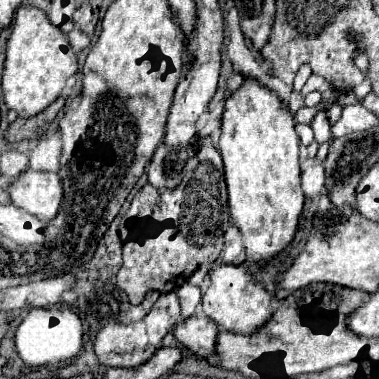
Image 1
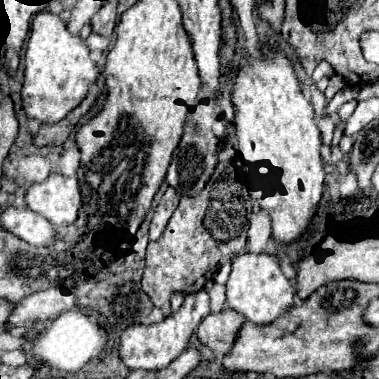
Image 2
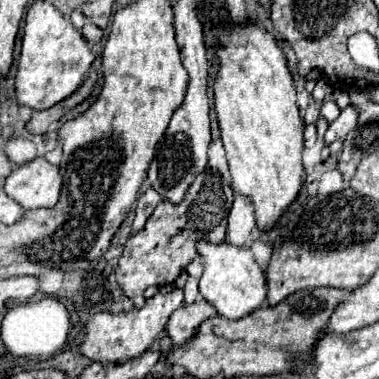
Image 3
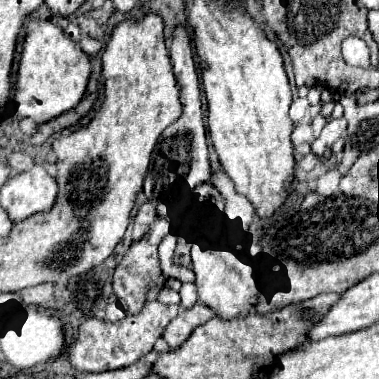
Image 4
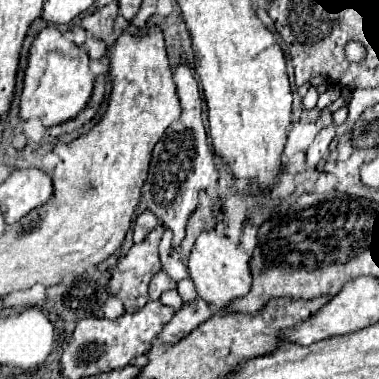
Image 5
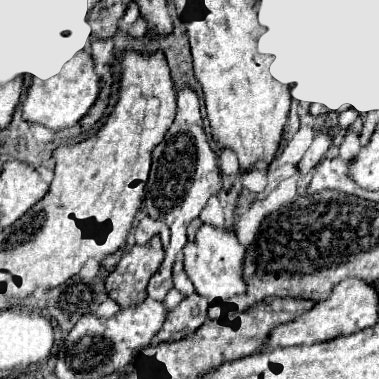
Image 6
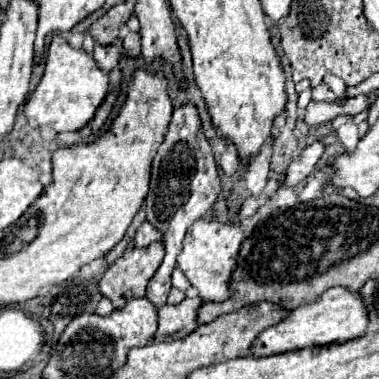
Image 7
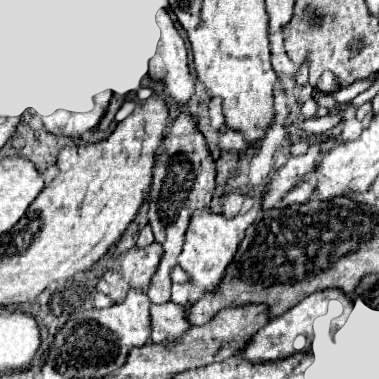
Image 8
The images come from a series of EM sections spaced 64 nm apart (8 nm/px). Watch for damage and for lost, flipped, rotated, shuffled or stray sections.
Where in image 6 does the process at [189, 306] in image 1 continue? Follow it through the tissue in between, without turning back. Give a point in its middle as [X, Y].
[181, 281]

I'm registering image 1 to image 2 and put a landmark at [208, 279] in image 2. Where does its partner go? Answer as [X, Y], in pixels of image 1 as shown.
[182, 281]

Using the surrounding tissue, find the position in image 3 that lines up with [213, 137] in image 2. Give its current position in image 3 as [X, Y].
[198, 132]

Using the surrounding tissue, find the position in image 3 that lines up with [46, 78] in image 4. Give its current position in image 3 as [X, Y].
[52, 68]

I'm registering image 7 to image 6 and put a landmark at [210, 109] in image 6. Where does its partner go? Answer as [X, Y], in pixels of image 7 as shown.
[209, 111]

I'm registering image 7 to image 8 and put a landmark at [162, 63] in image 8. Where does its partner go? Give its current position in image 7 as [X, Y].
[162, 64]

